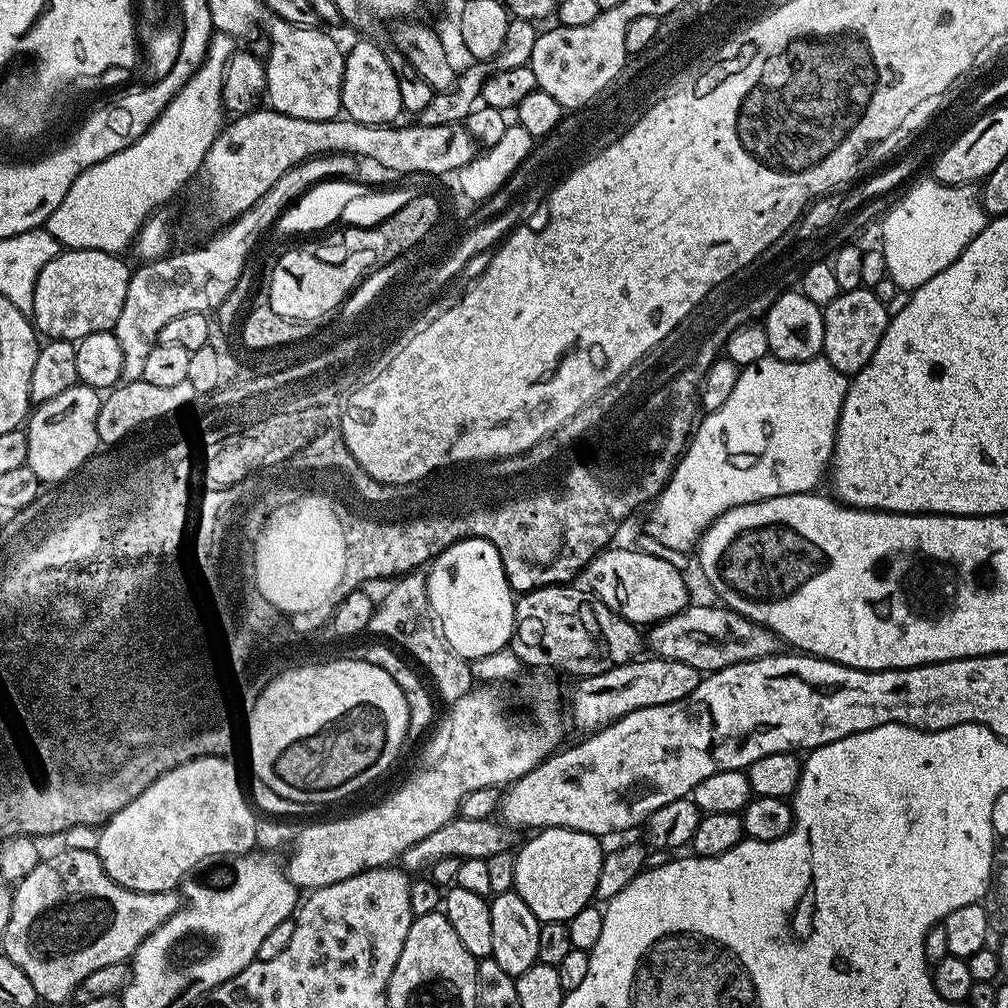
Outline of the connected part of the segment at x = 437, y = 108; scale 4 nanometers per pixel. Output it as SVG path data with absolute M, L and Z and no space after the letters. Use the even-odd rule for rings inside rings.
M509 19L506 26L506 42L502 42L502 50L498 50L498 54L493 60L476 62L469 69L459 73L452 88L444 91L433 91L426 110L418 113L419 123L426 126L446 126L447 124L459 124L467 121L470 113L477 107L482 86L492 77L493 72L514 70L518 66L531 65L537 35L538 28L535 23Z

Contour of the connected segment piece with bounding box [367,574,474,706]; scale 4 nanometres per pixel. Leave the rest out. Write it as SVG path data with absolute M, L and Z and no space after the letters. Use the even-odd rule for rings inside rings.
M405 574L393 584L396 585L373 607L367 631L376 635L373 637L383 638L385 641L391 642L397 649L407 653L409 657L415 656L417 660L415 663L425 673L428 671L432 675L433 681L431 680L431 683L434 685L435 695L439 699L441 696L445 700L445 705L450 706L454 702L458 702L458 698L462 698L467 692L473 691L473 665L469 661L463 660L445 642L428 601L427 579L420 574ZM434 683L436 683L436 688Z

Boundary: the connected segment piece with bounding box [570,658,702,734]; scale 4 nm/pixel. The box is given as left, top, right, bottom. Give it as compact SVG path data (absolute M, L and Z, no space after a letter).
M637 658L631 664L623 664L597 676L577 679L576 689L572 692L571 727L573 724L580 734L591 734L634 710L642 710L646 706L662 706L666 702L678 702L700 685L702 673L694 666L686 666L686 662L644 659Z

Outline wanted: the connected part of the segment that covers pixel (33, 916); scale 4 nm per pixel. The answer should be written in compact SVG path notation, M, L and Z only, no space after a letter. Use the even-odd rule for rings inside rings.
M67 848L64 853L55 855L54 858L41 860L38 866L34 866L34 870L30 870L30 874L26 874L24 880L15 885L12 892L10 922L6 926L6 934L2 937L2 944L4 944L2 952L3 955L10 958L10 962L14 962L14 966L18 966L18 970L22 970L22 974L26 974L26 978L30 978L30 983L34 985L37 997L43 1003L45 1000L48 1004L64 1004L67 1000L71 1001L75 997L76 988L86 978L90 978L90 974L94 974L94 970L99 970L102 966L131 961L141 942L154 930L158 930L158 926L162 926L162 922L166 922L166 918L170 918L175 914L180 909L181 903L181 893L176 890L170 892L132 892L109 878L102 866L100 857L96 855L95 851L87 852L86 850Z

